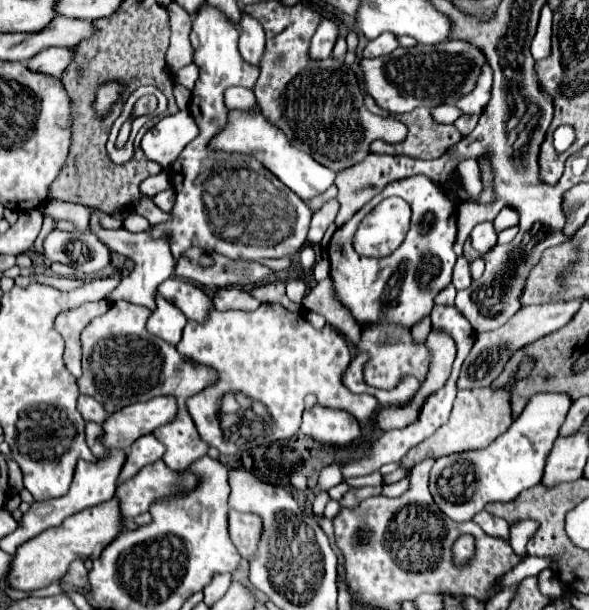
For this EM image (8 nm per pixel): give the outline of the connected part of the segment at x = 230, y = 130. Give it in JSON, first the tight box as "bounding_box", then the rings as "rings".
{"bounding_box":[209,109,335,201],"rings":[[[231,109],[225,129],[221,129],[211,141],[209,149],[225,151],[225,153],[241,153],[255,157],[265,169],[269,169],[281,183],[285,183],[293,193],[297,193],[303,201],[309,201],[311,197],[323,193],[329,185],[333,185],[335,173],[331,169],[325,169],[321,163],[317,163],[309,153],[299,151],[289,143],[285,133],[273,125],[263,113],[253,111],[239,111]]]}

